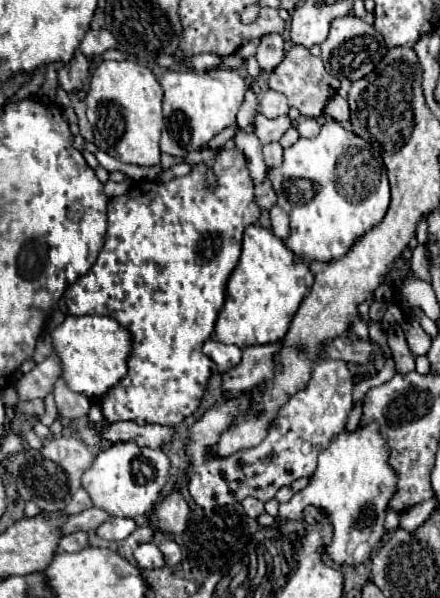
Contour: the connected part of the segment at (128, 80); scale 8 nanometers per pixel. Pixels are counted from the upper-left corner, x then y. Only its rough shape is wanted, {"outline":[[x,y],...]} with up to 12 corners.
{"outline":[[133,61],[91,73],[97,149],[157,165],[161,85]]}

